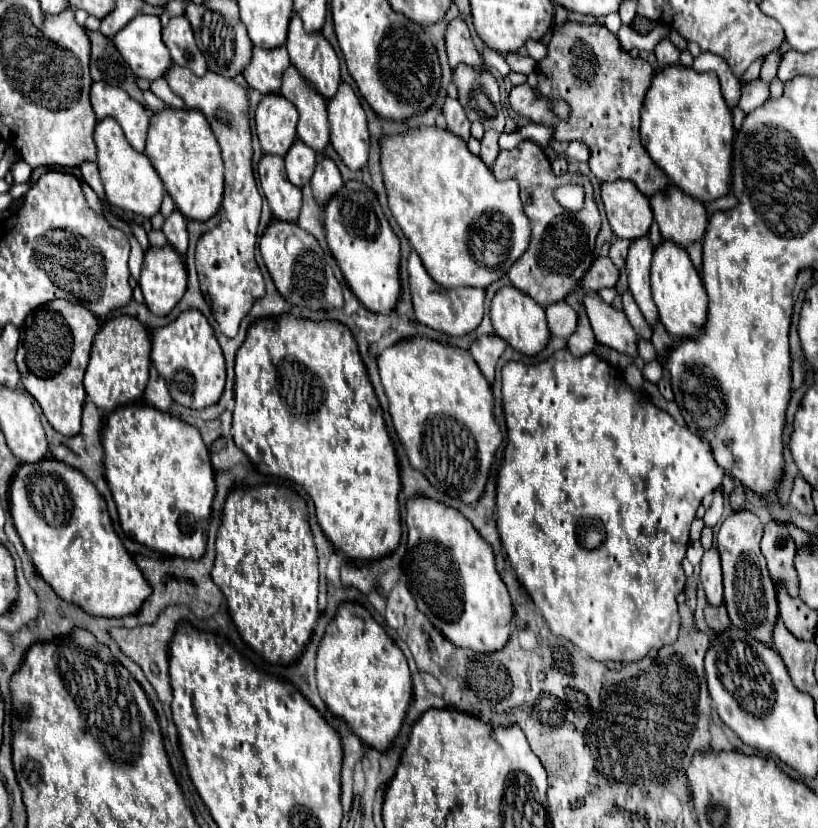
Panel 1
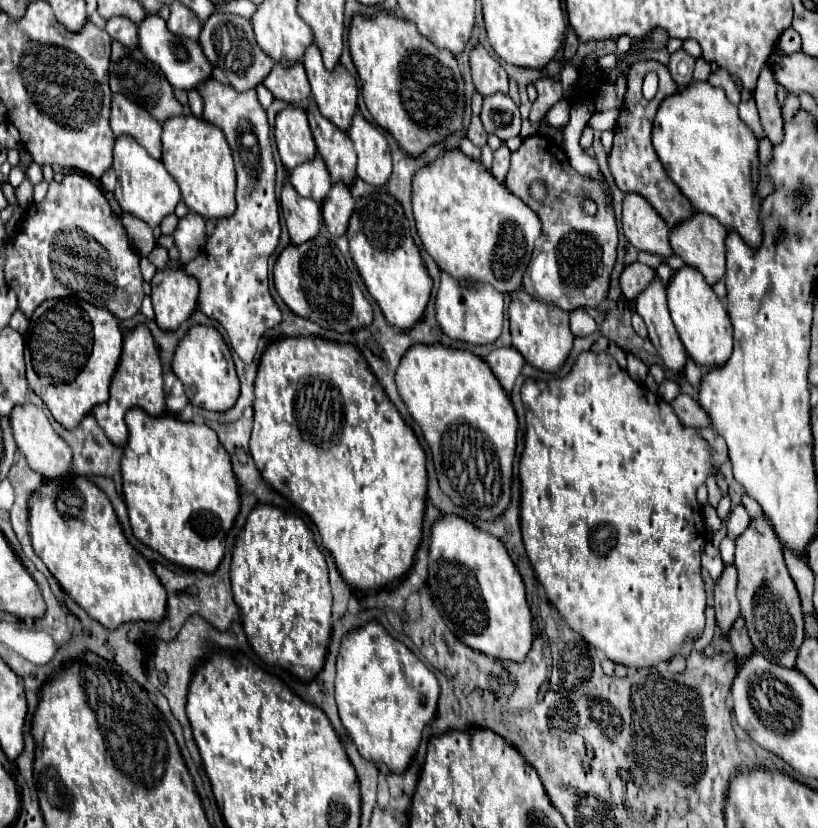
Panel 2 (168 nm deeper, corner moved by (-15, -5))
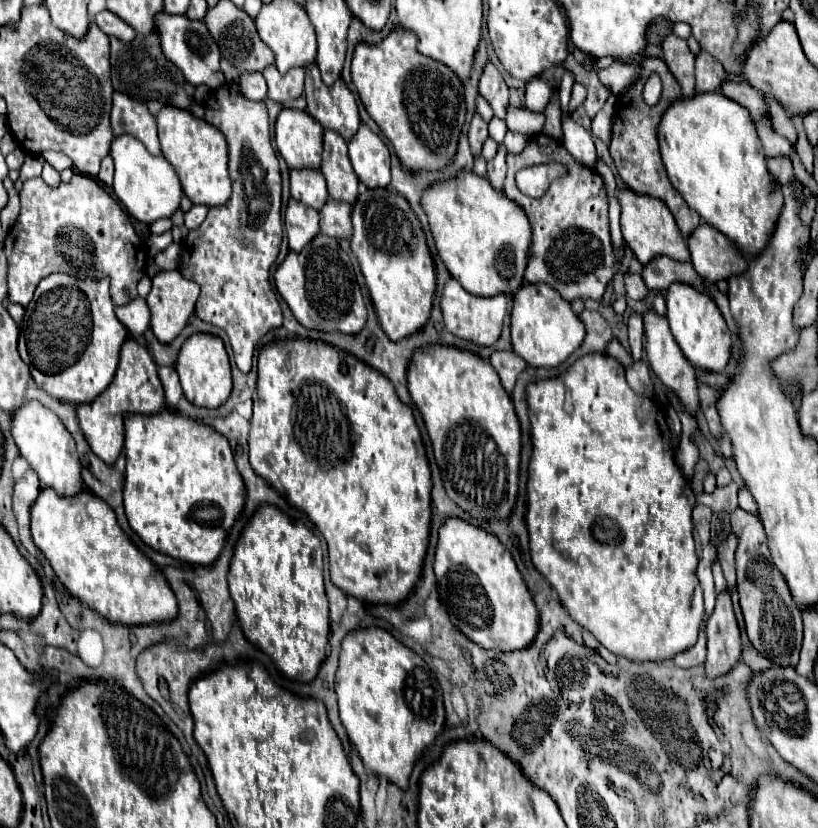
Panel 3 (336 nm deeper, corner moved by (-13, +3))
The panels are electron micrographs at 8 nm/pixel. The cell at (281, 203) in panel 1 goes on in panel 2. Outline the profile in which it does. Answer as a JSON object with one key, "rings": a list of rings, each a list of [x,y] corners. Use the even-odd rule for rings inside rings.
{"rings":[[[288,181],[282,187],[282,213],[286,219],[290,241],[294,245],[310,241],[318,235],[322,225],[320,205],[312,199],[300,197]]]}

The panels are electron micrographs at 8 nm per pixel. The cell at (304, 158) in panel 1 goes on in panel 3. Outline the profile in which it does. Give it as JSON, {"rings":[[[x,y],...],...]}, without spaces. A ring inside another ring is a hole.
{"rings":[[[292,169],[290,171],[290,193],[300,203],[320,209],[328,199],[326,179],[318,169]]]}

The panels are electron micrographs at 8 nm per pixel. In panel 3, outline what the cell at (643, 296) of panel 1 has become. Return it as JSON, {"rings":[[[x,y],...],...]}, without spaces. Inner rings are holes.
{"rings":[[[646,305],[646,311],[644,311],[644,333],[646,333],[646,353],[648,353],[648,361],[650,361],[650,365],[654,369],[654,373],[662,379],[662,383],[666,387],[670,387],[680,397],[682,405],[692,415],[696,415],[696,409],[698,409],[696,369],[686,361],[686,357],[678,349],[678,343],[674,343],[674,337],[670,335],[668,319],[664,315],[658,315],[652,305]]]}

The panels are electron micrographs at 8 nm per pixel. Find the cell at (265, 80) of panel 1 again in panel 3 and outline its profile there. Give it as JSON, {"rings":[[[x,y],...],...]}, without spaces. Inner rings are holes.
{"rings":[[[274,65],[266,67],[262,75],[268,81],[268,97],[272,101],[284,103],[288,99],[296,99],[304,93],[304,69],[294,67],[286,75],[280,75]]]}

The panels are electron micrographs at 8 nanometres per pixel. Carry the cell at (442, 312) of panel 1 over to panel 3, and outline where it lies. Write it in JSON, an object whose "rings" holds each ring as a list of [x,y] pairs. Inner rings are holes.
{"rings":[[[450,279],[444,285],[442,299],[440,299],[440,309],[444,315],[444,325],[450,333],[454,333],[460,339],[474,341],[476,345],[486,345],[492,347],[502,331],[504,315],[506,315],[506,297],[502,293],[494,297],[478,297],[462,289],[462,285],[456,279]]]}

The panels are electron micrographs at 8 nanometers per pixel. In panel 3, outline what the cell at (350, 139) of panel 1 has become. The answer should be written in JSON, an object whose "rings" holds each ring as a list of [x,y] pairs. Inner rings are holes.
{"rings":[[[364,123],[348,141],[350,161],[358,179],[366,187],[386,187],[390,183],[390,151],[384,141]]]}

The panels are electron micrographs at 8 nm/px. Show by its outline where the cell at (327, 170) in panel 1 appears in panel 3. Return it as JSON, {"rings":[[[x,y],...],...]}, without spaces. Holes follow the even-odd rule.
{"rings":[[[328,199],[326,205],[320,209],[320,231],[330,237],[350,237],[350,213],[352,205]]]}

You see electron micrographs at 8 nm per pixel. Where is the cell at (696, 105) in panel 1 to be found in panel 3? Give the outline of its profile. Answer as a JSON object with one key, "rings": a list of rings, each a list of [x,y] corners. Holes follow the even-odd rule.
{"rings":[[[718,91],[680,97],[662,115],[658,141],[666,173],[686,205],[732,239],[740,251],[760,253],[782,209],[782,193],[766,169],[750,111]]]}

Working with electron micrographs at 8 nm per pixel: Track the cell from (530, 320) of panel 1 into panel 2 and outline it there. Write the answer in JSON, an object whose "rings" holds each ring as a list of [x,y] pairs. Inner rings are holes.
{"rings":[[[524,289],[512,293],[510,333],[512,333],[512,347],[516,347],[516,351],[520,351],[522,357],[532,367],[546,371],[546,373],[558,371],[572,351],[574,335],[568,325],[568,313],[560,311],[560,307],[556,307],[554,303],[536,301]]]}

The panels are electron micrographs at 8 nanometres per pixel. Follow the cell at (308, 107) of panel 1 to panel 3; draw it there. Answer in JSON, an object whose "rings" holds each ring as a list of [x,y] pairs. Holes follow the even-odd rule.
{"rings":[[[324,131],[324,151],[322,151],[322,175],[328,183],[328,193],[336,201],[354,203],[358,195],[358,177],[350,167],[346,139],[334,135],[334,131]]]}

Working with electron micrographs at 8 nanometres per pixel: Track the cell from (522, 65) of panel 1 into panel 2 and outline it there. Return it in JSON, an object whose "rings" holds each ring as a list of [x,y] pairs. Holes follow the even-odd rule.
{"rings":[[[548,77],[536,81],[536,91],[538,91],[538,97],[536,101],[532,103],[532,111],[530,111],[529,120],[538,123],[540,117],[544,117],[548,113],[548,109],[562,99],[562,83],[556,83]]]}

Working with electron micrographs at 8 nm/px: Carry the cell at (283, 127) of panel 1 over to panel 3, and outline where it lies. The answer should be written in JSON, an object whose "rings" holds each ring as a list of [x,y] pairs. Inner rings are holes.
{"rings":[[[282,109],[276,119],[276,147],[290,169],[320,167],[322,153],[322,125],[306,111]]]}

